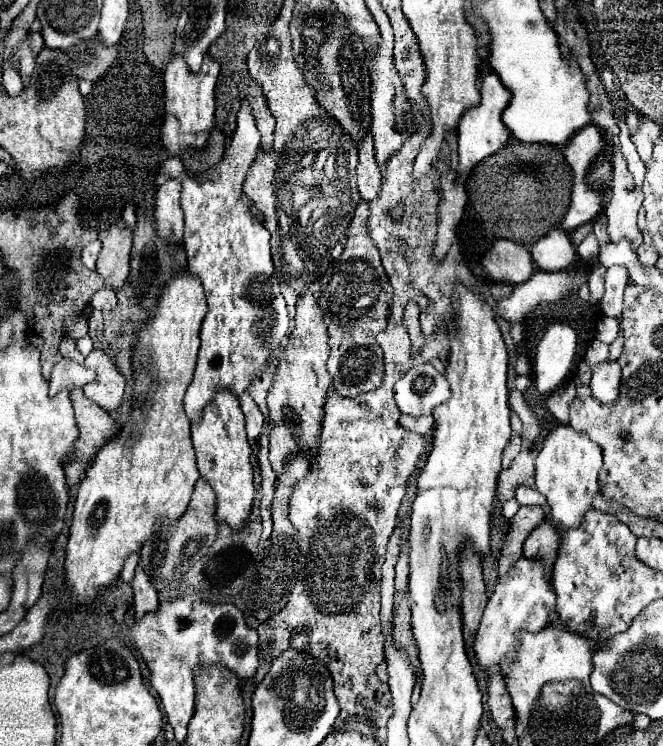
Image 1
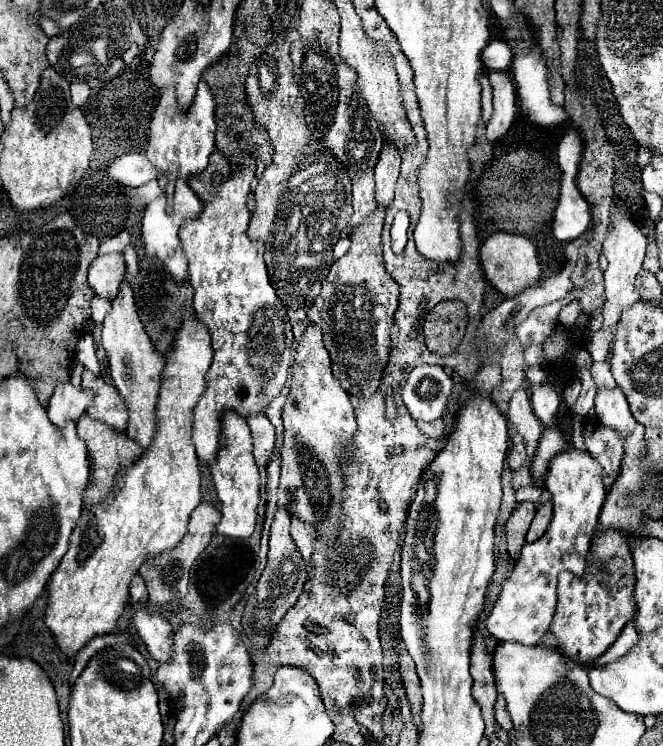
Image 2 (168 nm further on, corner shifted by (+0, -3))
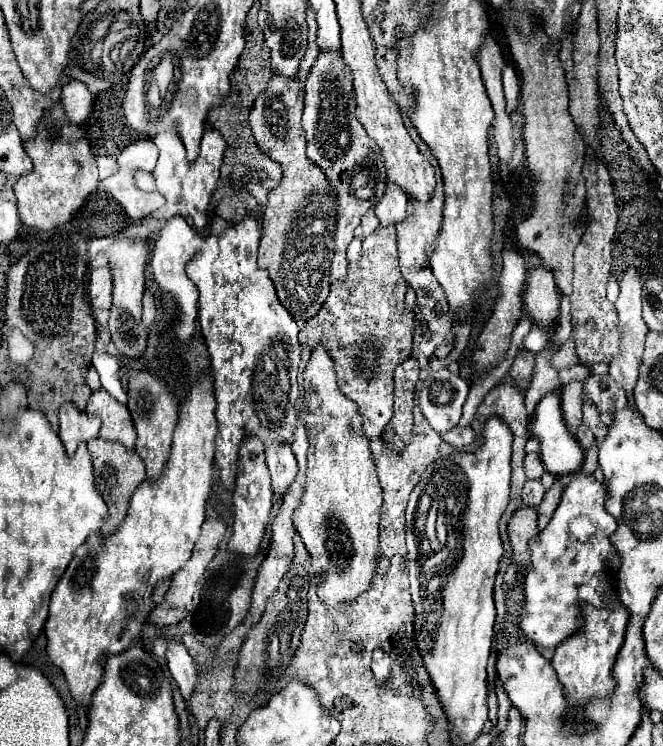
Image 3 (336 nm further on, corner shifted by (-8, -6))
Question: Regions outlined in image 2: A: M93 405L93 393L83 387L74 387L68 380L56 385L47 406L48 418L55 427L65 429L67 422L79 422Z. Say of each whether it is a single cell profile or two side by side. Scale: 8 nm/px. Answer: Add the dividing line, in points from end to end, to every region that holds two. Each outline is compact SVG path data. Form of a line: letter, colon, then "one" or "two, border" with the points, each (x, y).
A: one

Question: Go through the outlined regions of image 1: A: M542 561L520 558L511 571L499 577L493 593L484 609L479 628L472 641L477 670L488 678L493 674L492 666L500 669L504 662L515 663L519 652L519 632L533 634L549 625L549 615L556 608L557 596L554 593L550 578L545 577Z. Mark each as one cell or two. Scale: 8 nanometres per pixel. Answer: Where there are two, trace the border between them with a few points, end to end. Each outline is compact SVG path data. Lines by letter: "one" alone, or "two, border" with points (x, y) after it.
A: one

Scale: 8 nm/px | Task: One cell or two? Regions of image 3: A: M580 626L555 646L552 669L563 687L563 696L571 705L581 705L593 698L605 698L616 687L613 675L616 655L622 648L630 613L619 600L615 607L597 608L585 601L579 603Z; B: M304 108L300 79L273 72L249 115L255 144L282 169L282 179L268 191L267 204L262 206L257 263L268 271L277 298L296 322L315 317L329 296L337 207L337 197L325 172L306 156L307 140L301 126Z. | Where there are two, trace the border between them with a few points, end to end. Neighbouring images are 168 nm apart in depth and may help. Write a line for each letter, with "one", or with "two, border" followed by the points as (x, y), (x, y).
A: one
B: one

